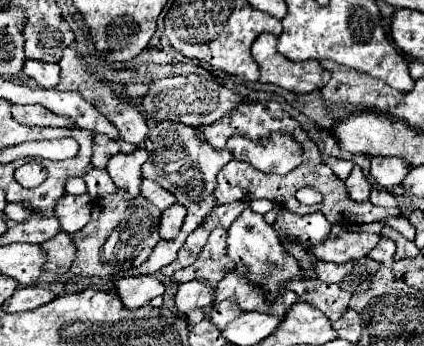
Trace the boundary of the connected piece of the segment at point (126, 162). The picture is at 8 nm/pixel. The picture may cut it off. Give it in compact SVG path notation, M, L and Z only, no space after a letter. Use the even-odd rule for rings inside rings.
M136 149L132 153L118 153L112 155L106 163L106 169L116 183L118 189L126 189L130 195L140 193L140 183L142 183L142 163L148 159L148 153L144 149Z

